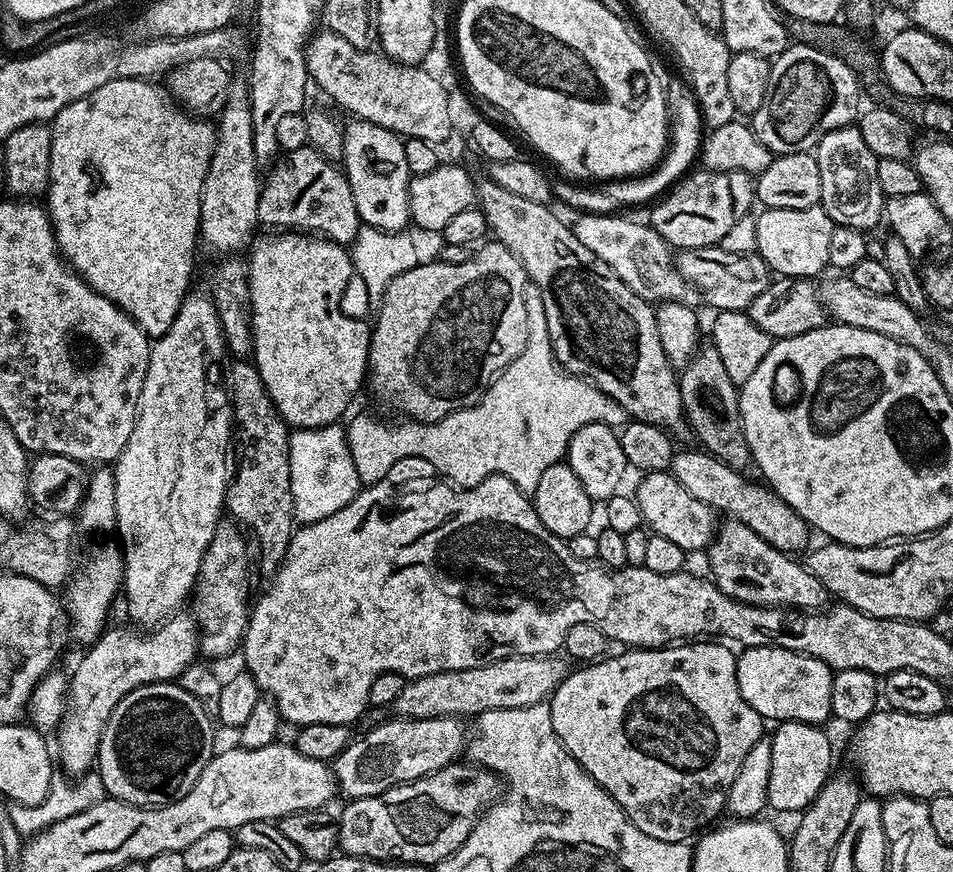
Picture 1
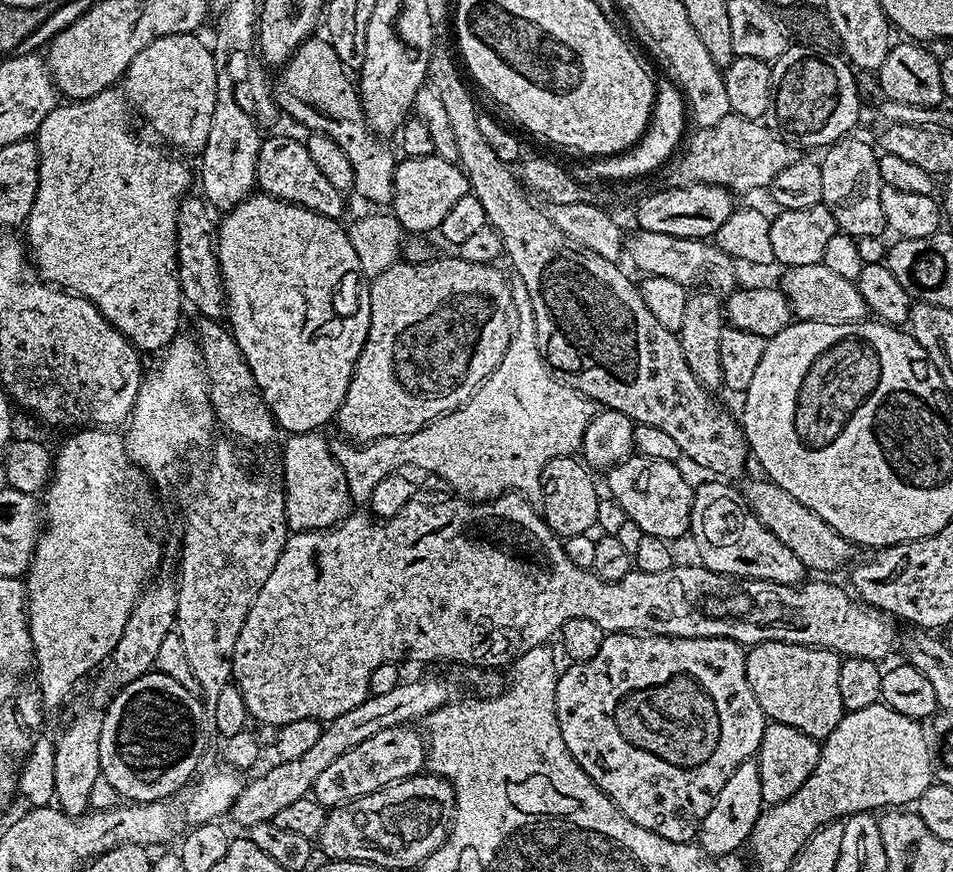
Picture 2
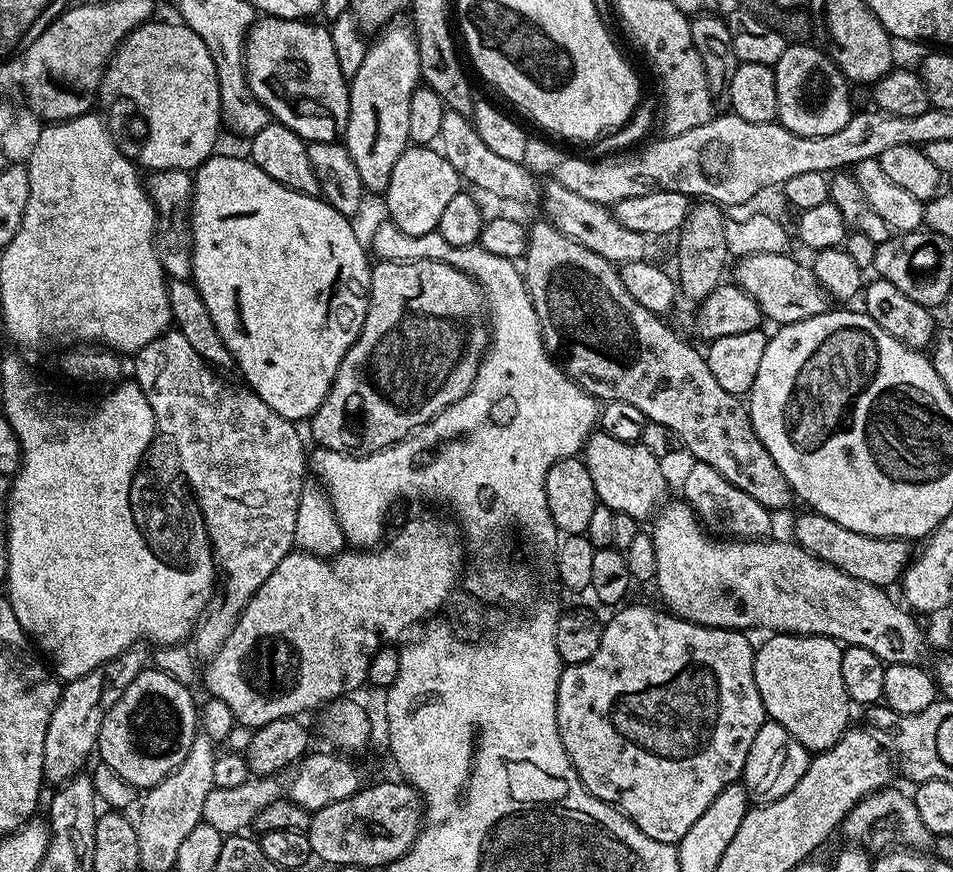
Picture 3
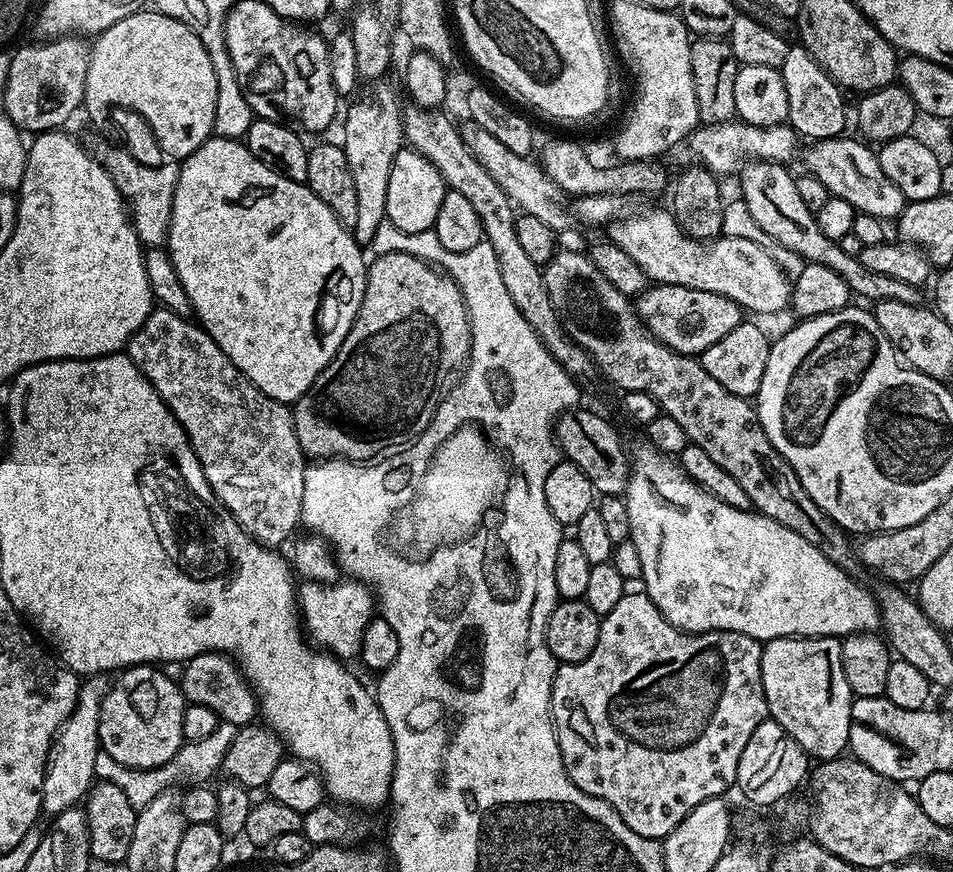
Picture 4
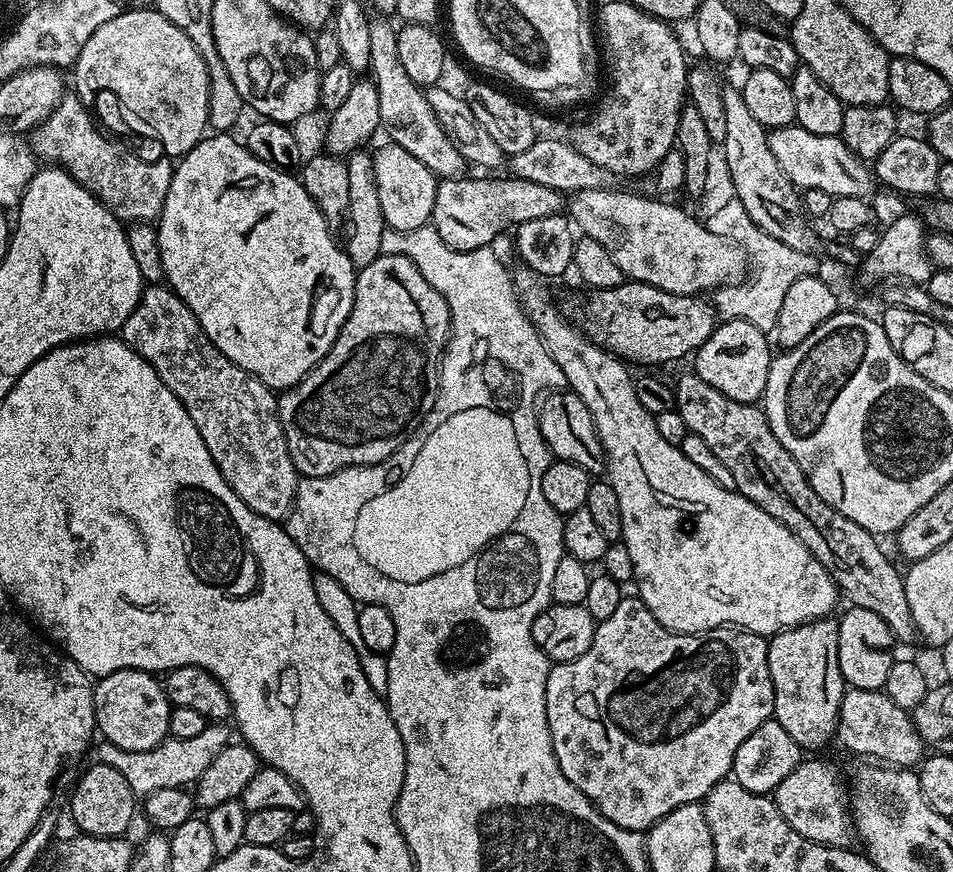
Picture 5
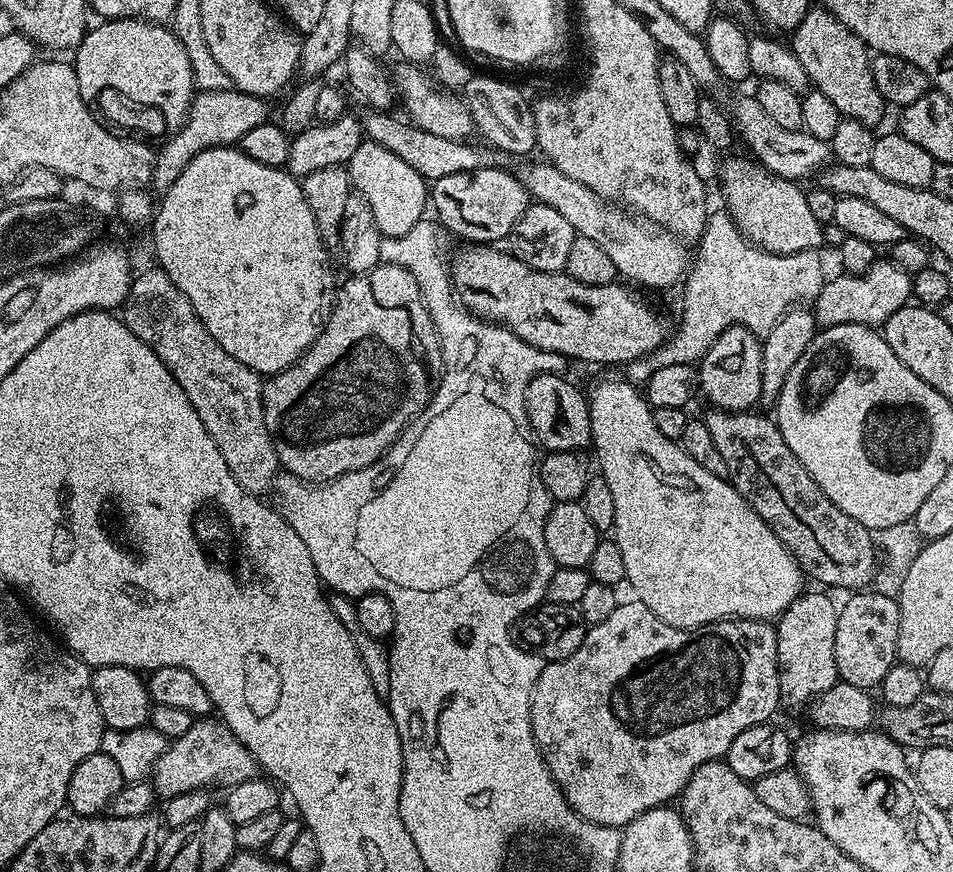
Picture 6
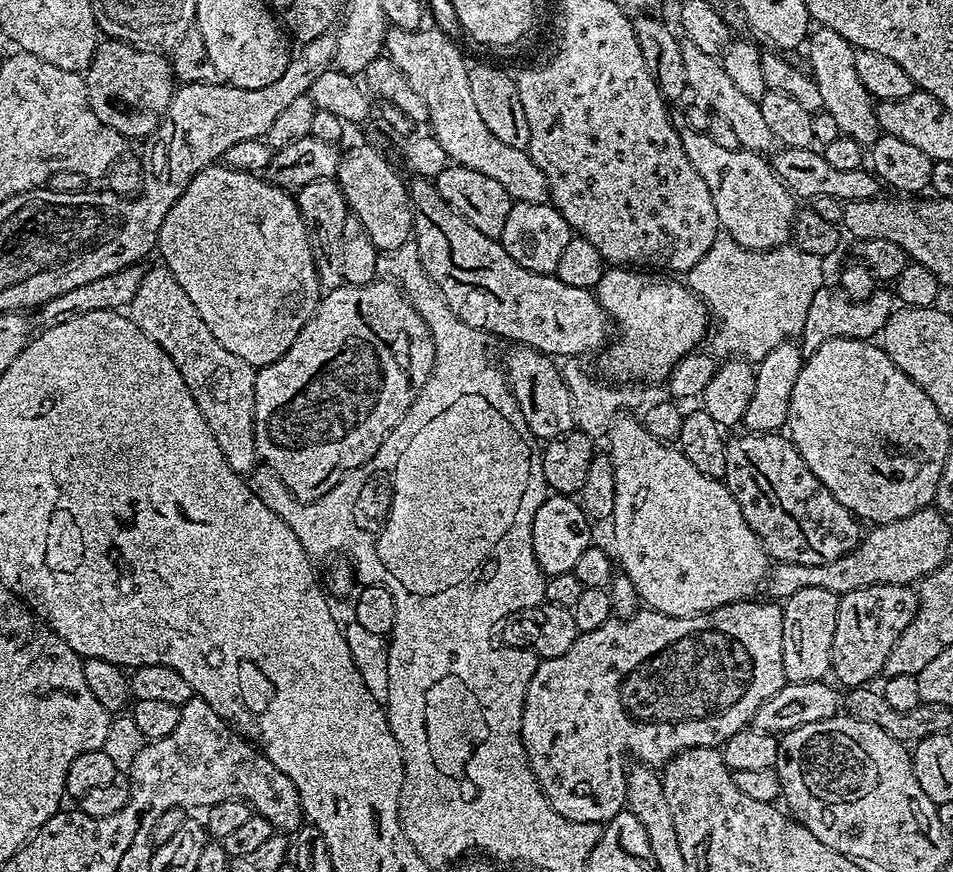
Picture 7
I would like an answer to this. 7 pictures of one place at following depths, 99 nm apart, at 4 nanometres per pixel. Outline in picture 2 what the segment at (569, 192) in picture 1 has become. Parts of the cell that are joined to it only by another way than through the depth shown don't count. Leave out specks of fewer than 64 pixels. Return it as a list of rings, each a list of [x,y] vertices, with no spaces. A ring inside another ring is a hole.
[[[662,76],[655,81],[655,102],[652,104],[651,118],[643,137],[632,148],[618,155],[581,157],[572,165],[572,173],[577,184],[596,186],[616,180],[627,182],[644,178],[644,175],[657,172],[665,167],[679,149],[688,127],[687,105],[684,96],[671,79]]]

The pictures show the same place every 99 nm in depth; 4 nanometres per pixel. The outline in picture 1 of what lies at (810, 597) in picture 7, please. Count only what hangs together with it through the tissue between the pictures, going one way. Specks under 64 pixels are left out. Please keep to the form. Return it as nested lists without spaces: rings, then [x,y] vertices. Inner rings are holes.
[[[774,646],[744,648],[736,658],[736,673],[742,698],[746,698],[765,721],[797,720],[824,726],[832,716],[830,686],[834,672],[818,658]]]

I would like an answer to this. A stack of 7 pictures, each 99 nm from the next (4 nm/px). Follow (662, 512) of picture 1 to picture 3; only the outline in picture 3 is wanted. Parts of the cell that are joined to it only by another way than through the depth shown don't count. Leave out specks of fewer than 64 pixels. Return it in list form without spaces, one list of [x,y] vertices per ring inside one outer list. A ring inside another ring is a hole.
[[[596,430],[584,441],[582,459],[586,470],[590,470],[590,479],[594,481],[597,501],[605,504],[612,512],[630,514],[635,520],[644,522],[665,503],[664,495],[668,492],[668,480],[664,477],[663,466],[660,465],[663,463],[661,457],[650,454],[650,450],[646,450],[646,446],[631,440],[610,438],[605,432]]]

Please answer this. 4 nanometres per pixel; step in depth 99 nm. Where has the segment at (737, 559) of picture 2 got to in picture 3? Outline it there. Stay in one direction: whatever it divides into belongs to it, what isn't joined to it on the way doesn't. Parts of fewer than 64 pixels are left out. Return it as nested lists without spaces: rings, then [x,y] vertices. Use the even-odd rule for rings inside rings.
[[[699,462],[689,463],[688,473],[684,476],[684,496],[683,503],[692,508],[697,520],[709,533],[720,538],[739,538],[741,540],[754,540],[764,538],[769,535],[772,528],[773,513],[762,507],[750,494],[745,494],[738,490],[714,466],[706,466]]]

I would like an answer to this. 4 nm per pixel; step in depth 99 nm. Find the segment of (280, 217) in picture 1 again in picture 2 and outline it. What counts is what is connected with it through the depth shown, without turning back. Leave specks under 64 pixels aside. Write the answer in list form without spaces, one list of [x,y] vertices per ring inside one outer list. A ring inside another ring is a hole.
[[[268,134],[263,137],[260,141],[260,149],[258,150],[258,162],[256,163],[256,188],[259,189],[261,193],[265,196],[273,196],[274,198],[278,198],[279,200],[285,200],[286,202],[290,202],[291,204],[297,204],[298,206],[302,206],[306,210],[314,210],[318,214],[322,214],[326,218],[330,218],[331,220],[340,220],[343,217],[344,212],[344,200],[346,200],[345,193],[339,192],[338,190],[334,190],[334,186],[323,176],[322,173],[318,171],[318,165],[316,165],[312,159],[310,159],[310,150],[308,149],[307,143],[303,139],[295,140],[292,136],[272,136],[276,134]]]

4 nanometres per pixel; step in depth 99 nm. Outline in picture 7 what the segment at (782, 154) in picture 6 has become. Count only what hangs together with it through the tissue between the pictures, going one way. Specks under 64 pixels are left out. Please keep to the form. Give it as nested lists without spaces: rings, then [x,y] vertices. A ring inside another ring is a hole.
[[[682,43],[682,62],[686,65],[686,82],[688,92],[691,93],[700,104],[707,108],[712,116],[720,116],[734,129],[741,149],[749,152],[767,153],[773,147],[774,141],[770,129],[762,118],[762,110],[759,103],[750,99],[738,86],[734,86],[724,69],[724,62],[720,56],[711,56],[698,50],[698,46]]]

